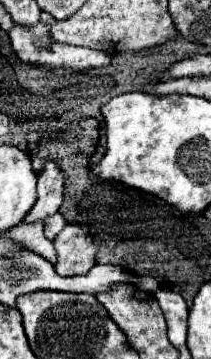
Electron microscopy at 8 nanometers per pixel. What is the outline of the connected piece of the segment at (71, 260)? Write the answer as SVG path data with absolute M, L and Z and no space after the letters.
M67 223L53 243L59 257L55 265L55 271L59 275L63 277L85 275L93 267L97 243L83 229L79 229L79 225Z

